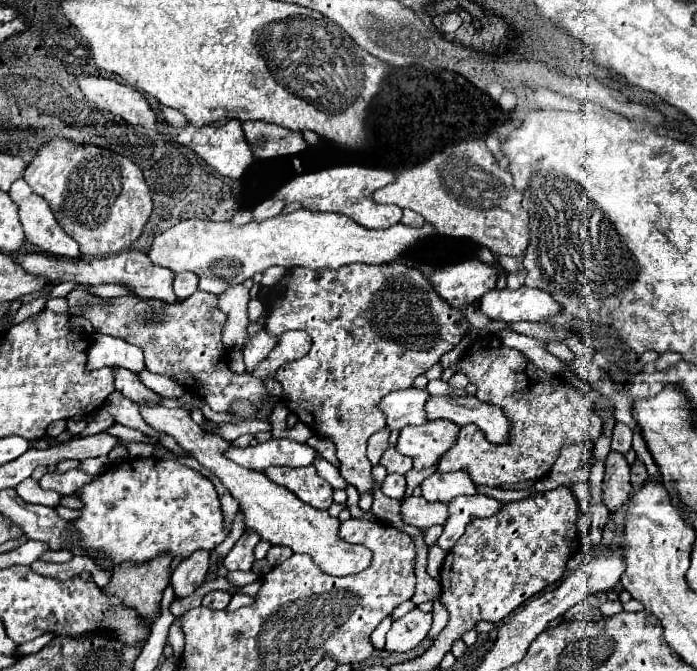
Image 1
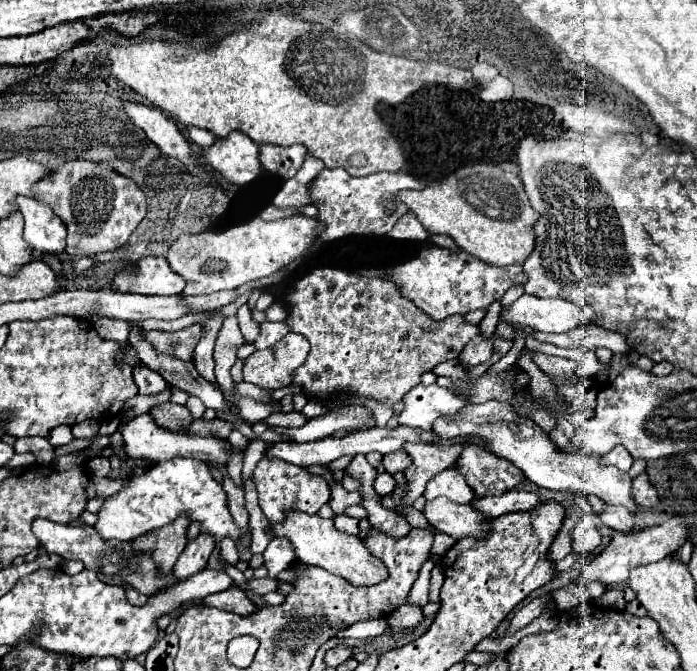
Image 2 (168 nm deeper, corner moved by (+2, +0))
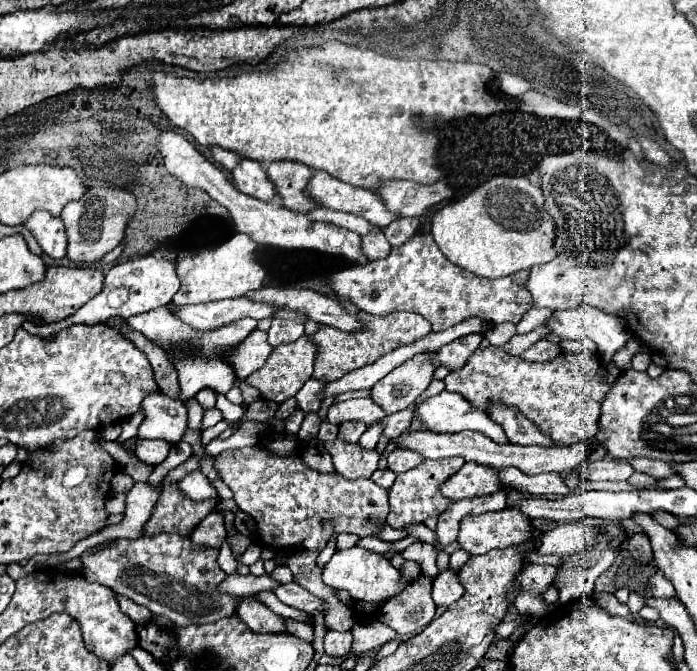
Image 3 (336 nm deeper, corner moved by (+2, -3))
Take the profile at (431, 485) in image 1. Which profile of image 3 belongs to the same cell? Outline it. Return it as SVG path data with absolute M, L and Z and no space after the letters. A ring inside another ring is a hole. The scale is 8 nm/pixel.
M465 462L465 466L455 476L451 476L447 482L441 484L441 492L443 496L457 502L471 496L483 496L483 494L495 494L499 490L509 490L511 486L501 482L499 472L501 470L497 468Z

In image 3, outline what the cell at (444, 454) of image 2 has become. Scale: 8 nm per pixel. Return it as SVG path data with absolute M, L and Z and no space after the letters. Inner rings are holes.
M443 458L443 460L423 460L419 466L415 466L413 470L407 470L403 474L397 474L397 480L393 482L391 490L389 490L389 504L391 504L391 512L387 516L387 524L395 530L407 528L409 524L421 524L431 516L439 516L443 514L451 500L445 498L439 490L439 486L451 478L461 466L465 464L463 458Z

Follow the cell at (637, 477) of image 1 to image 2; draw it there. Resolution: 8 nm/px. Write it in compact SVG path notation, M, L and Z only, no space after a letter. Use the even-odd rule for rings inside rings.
M641 473L633 479L633 487L631 487L631 495L635 499L637 505L641 507L655 507L659 497L657 497L657 491L655 487L649 483L649 477L647 473Z

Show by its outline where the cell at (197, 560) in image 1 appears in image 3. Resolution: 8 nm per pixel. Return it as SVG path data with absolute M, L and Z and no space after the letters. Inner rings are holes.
M213 510L213 512L209 512L209 514L195 526L195 530L191 532L189 538L191 538L195 544L219 548L221 542L223 542L223 538L225 538L225 534L227 534L223 522L225 522L225 520L223 520L223 514L217 512L217 510Z

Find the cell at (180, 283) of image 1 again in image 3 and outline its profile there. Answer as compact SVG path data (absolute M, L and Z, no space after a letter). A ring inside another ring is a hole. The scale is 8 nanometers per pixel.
M139 256L139 258L127 260L127 262L115 264L105 276L103 292L99 296L91 298L83 308L79 308L79 312L75 312L75 316L41 326L24 322L22 327L32 335L46 337L60 332L67 326L73 326L73 324L99 324L99 322L105 322L111 316L119 316L119 318L127 320L129 316L143 314L143 312L149 312L153 308L169 304L177 290L179 290L179 278L177 278L175 266L169 260L155 258L155 256Z

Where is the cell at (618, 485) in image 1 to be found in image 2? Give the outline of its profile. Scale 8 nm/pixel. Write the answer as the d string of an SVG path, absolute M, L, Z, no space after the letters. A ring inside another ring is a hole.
M605 503L603 513L599 513L599 519L607 527L611 527L613 531L621 531L621 533L629 533L635 527L629 509L621 507L621 505L609 505L609 503Z

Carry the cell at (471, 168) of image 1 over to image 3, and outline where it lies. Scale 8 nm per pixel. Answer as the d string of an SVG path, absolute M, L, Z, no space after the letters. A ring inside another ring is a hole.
M495 176L481 184L461 200L445 204L431 216L431 234L445 258L463 270L469 270L481 278L503 278L519 270L531 270L537 264L551 262L557 256L555 250L555 222L545 210L543 190L531 184L527 178Z

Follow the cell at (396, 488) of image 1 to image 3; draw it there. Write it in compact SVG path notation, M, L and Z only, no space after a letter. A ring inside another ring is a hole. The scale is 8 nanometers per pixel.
M377 468L377 470L373 472L371 480L375 480L379 486L383 486L383 488L389 490L391 484L395 482L395 472L391 472L389 468Z

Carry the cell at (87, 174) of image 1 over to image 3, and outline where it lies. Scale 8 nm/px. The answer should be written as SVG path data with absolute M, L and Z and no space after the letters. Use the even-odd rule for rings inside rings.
M89 188L83 200L67 204L61 212L69 238L67 258L77 264L99 262L107 252L111 252L117 244L121 244L133 212L135 212L135 198L129 190Z

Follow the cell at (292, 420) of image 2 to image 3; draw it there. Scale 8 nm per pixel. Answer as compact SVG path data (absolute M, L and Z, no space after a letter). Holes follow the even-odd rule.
M354 398L344 402L335 402L327 412L327 420L335 422L335 424L345 422L345 420L361 420L365 424L375 424L385 416L387 416L387 412L381 410L369 398Z

